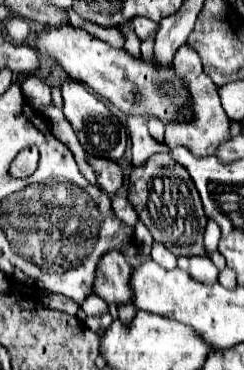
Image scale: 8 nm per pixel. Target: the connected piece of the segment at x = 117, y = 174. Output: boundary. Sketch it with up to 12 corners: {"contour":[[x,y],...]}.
{"contour":[[89,156],[97,184],[115,194],[123,184],[123,170],[115,160]]}

